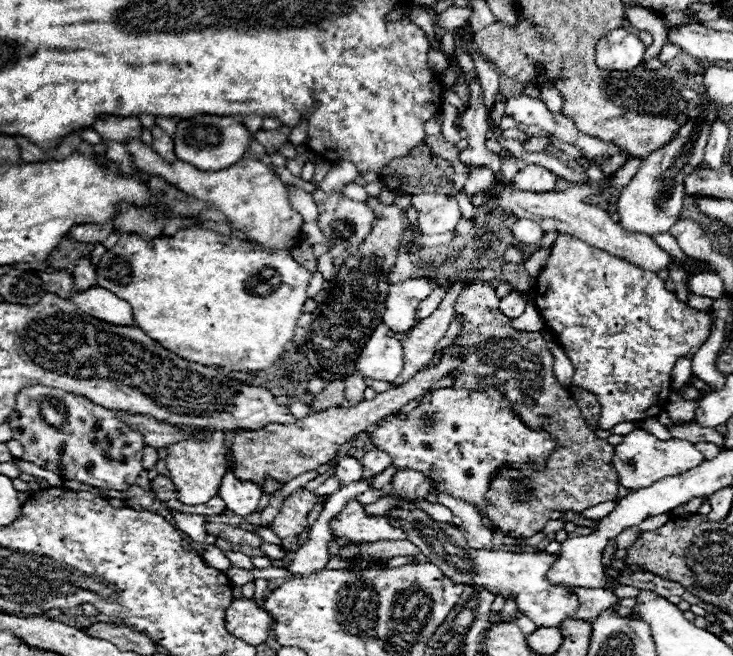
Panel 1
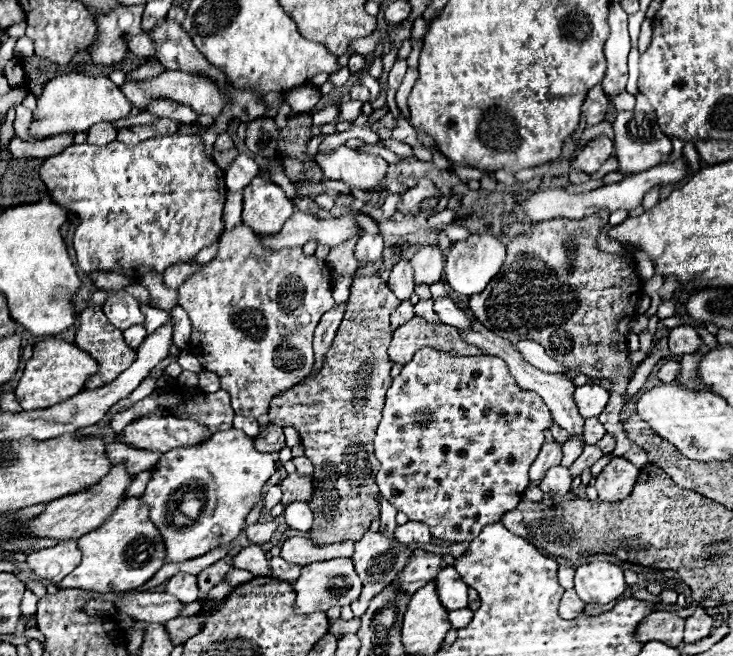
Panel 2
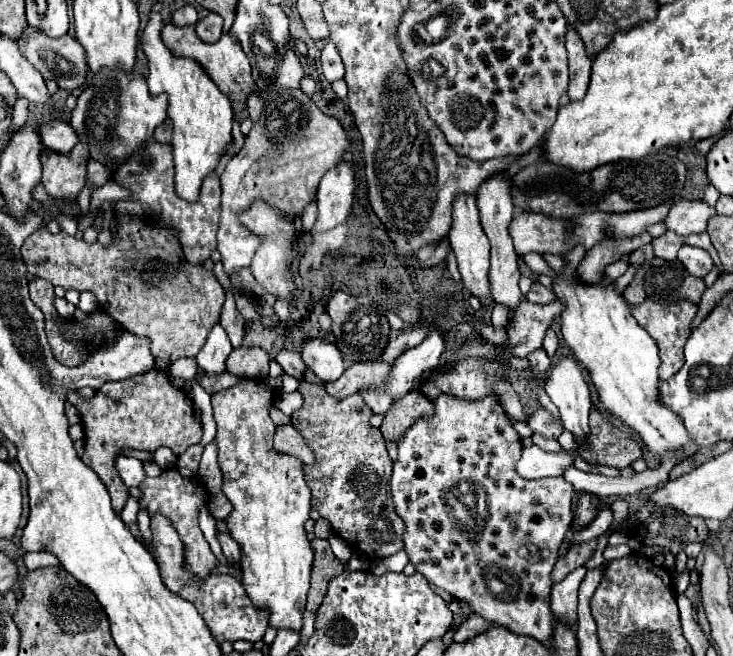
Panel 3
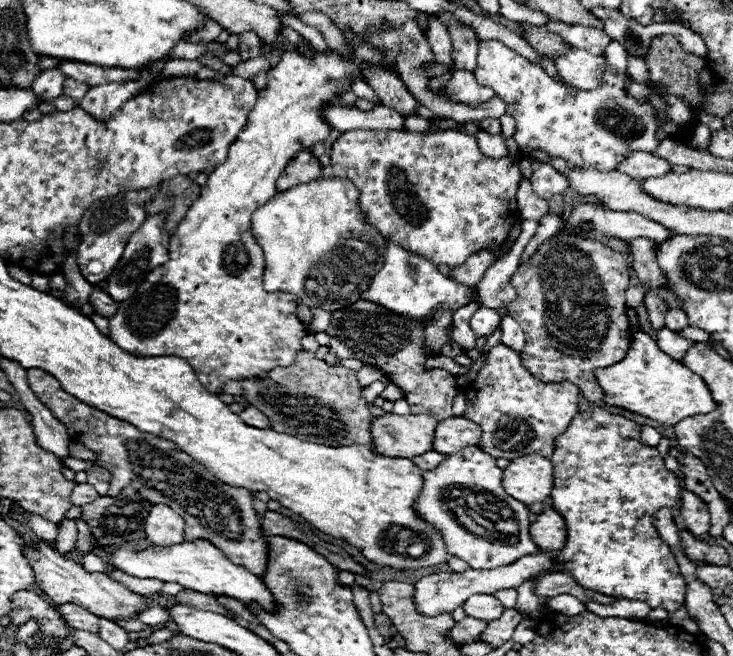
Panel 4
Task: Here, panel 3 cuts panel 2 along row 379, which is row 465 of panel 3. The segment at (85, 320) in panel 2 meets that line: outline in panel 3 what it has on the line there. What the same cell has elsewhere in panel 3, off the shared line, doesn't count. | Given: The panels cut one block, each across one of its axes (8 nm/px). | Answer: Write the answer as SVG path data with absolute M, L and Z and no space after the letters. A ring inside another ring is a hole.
M158 368L134 378L108 382L98 388L92 398L82 398L78 390L70 390L66 400L78 408L82 418L86 440L82 460L104 480L112 506L118 514L128 498L128 488L122 484L122 478L114 468L114 460L126 448L154 452L160 446L168 446L176 456L180 456L188 446L198 444L202 438L202 428L194 420L192 398L184 390L172 386L168 374Z

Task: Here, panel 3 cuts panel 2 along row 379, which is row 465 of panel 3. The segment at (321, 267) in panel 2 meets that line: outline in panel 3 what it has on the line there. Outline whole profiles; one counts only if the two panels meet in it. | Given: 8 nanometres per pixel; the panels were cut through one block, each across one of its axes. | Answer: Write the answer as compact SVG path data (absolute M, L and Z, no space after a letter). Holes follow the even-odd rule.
M244 378L232 388L212 394L214 420L218 426L216 446L218 446L218 464L222 470L222 492L232 504L232 512L226 518L228 534L238 542L242 552L242 584L252 598L254 606L268 608L270 624L274 628L302 628L302 608L306 604L306 594L310 586L310 572L314 562L314 550L310 548L304 522L310 518L312 494L304 480L304 464L294 456L276 452L274 432L276 424L270 418L270 408L274 408L276 390L266 386L264 380Z

